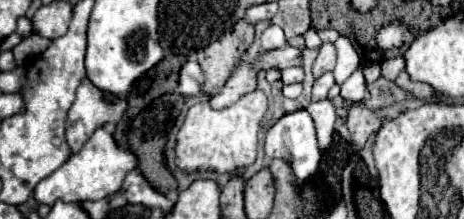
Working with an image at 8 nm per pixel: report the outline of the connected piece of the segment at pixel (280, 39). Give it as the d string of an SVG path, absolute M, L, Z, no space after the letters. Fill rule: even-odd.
M270 24L264 32L262 32L262 42L270 42L270 48L282 48L284 46L284 32L280 26Z

